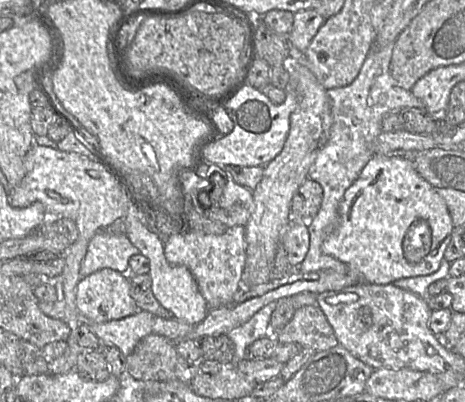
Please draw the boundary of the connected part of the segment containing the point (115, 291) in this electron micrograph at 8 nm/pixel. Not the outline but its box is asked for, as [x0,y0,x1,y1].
[76,268,139,322]

